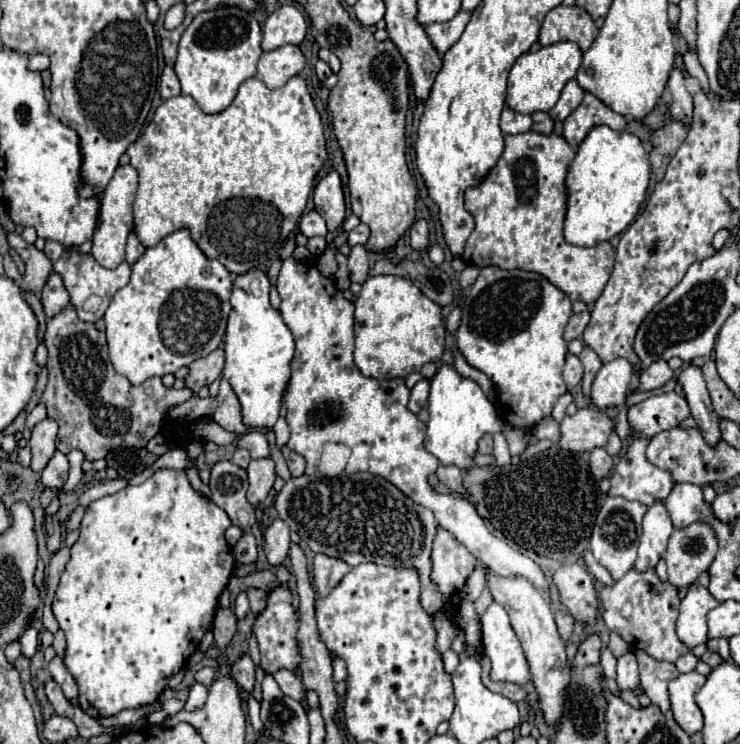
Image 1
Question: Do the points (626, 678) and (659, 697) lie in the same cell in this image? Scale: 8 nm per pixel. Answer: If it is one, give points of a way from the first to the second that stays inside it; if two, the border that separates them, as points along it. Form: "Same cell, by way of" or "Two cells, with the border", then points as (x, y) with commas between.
Two cells, with the border (634, 651), (638, 662), (640, 685)

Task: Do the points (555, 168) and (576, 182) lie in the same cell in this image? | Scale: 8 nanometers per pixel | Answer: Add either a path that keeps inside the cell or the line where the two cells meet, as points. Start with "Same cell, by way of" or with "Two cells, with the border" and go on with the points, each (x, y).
Two cells, with the border (576, 149), (575, 159), (569, 166), (565, 180), (567, 203), (563, 226), (564, 239), (573, 246), (583, 248), (596, 246), (599, 242), (609, 241)

